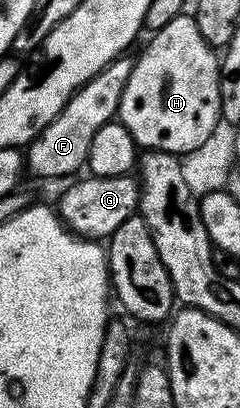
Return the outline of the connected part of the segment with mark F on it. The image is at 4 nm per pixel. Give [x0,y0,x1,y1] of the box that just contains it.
[24,65,130,179]

